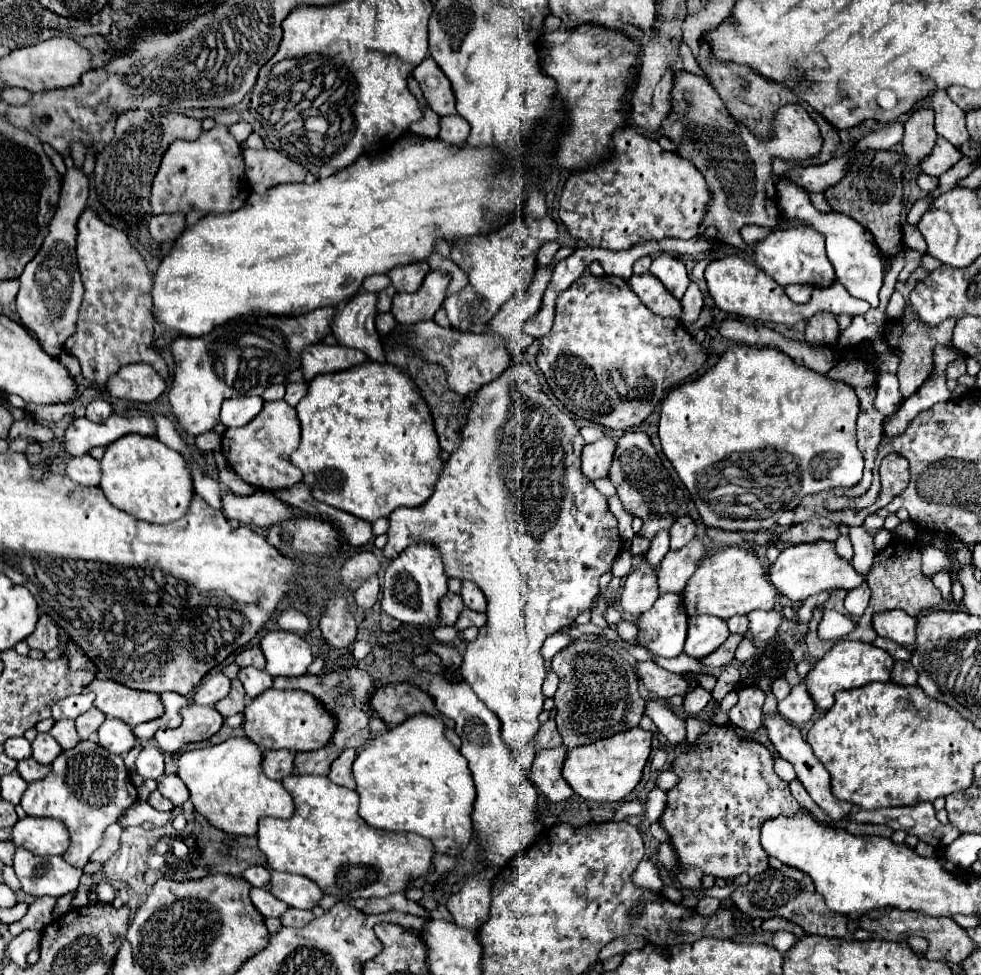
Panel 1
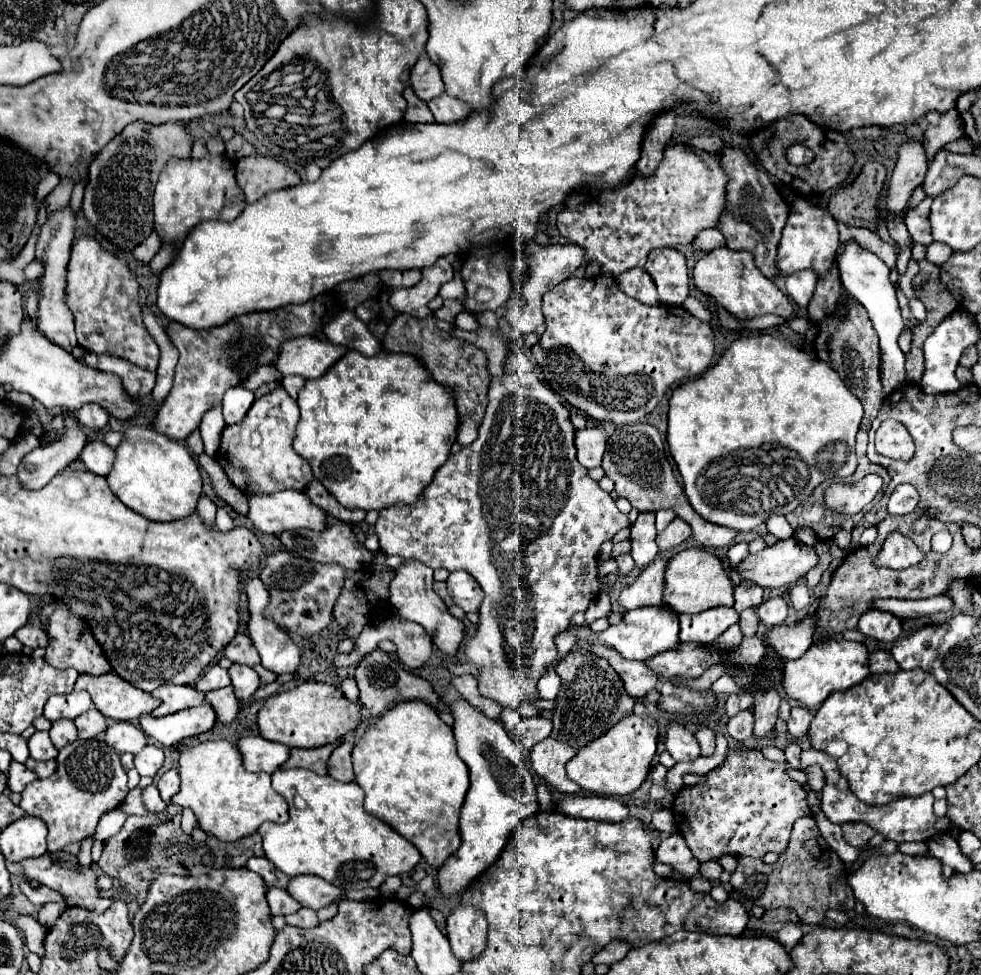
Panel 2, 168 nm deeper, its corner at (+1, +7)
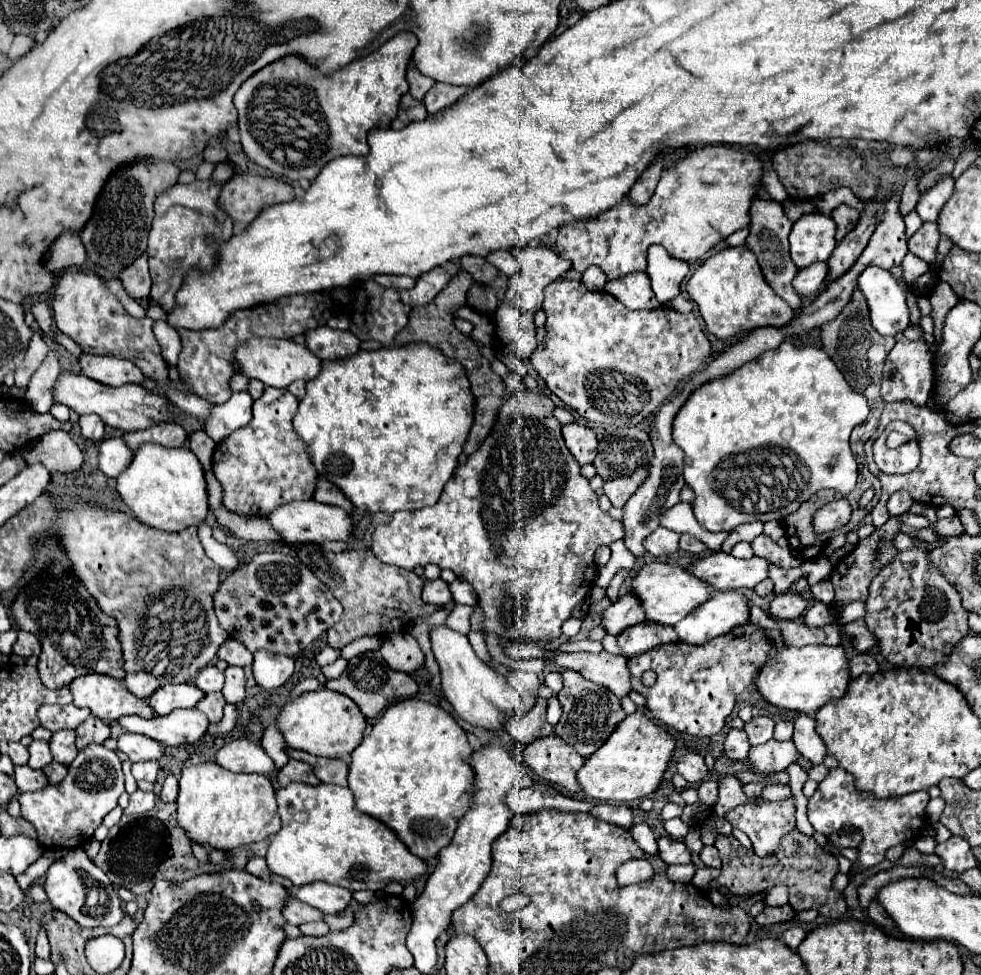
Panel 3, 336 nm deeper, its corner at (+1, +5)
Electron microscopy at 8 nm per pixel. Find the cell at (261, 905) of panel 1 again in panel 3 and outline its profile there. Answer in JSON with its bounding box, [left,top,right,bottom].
[283,898,323,926]

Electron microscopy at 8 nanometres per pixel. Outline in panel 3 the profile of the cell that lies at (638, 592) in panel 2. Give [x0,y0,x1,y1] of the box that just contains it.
[601,594,645,636]

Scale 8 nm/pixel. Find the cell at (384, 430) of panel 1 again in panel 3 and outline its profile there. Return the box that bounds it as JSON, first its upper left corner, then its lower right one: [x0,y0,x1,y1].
[293,342,475,512]

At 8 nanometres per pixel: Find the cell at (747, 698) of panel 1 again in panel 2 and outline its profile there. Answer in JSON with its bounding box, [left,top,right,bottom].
[727,710,755,742]

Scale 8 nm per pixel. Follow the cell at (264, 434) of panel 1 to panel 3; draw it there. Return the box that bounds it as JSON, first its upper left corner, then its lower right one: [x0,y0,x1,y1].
[213,388,317,518]

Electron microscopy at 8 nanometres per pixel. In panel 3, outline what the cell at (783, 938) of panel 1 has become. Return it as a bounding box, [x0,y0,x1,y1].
[783,926,805,950]

